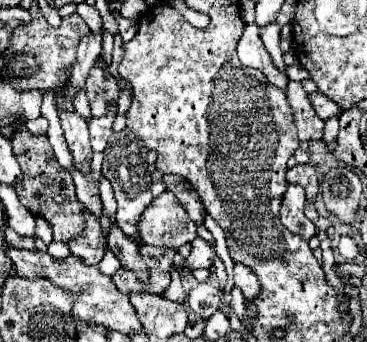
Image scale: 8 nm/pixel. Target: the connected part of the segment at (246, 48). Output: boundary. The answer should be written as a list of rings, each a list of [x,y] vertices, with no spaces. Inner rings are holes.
[[[254,23],[244,25],[244,33],[242,33],[240,41],[238,41],[238,57],[240,57],[240,61],[244,65],[260,69],[268,77],[270,83],[274,83],[276,87],[280,87],[280,89],[286,91],[288,77],[284,73],[280,73],[272,65],[272,59],[266,53],[266,47],[264,47],[264,43],[260,39],[260,33],[258,33],[258,27]]]

